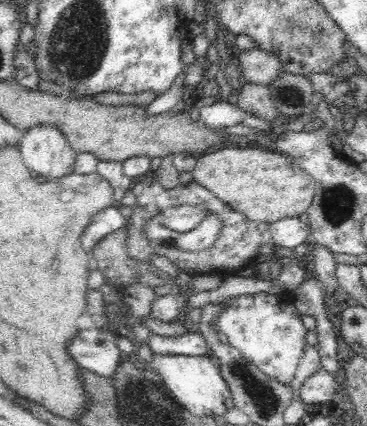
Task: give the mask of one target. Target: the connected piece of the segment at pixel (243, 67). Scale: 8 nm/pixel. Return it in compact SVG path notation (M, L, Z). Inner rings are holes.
M260 48L240 50L237 61L246 83L268 85L282 72L280 59Z

